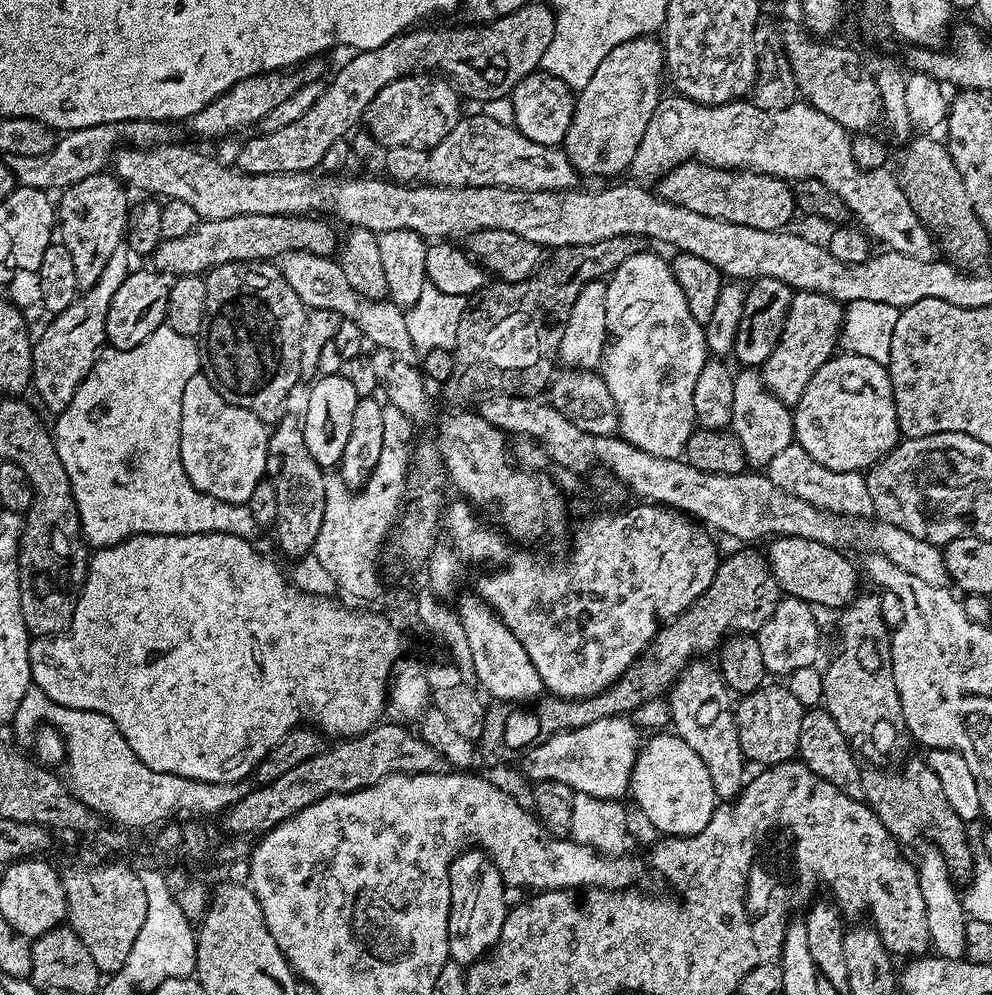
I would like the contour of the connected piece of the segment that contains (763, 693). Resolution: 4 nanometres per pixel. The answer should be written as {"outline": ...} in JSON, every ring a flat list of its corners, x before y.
{"outline":[[768,682,759,688,755,688,753,692,741,695,734,708,740,749,745,761,752,763,753,760,754,763,760,764,756,766,782,764,785,760,793,759,800,750,798,734,802,734,802,718,806,710,802,706,802,702,798,702,798,698,794,698,794,694,790,694,787,686,780,682,772,683,776,684]]}

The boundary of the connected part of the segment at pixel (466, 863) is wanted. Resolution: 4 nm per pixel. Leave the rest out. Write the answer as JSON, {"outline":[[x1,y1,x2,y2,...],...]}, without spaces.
{"outline":[[465,850,450,866,450,918,448,919,448,955,465,966,483,960,498,942,508,917,503,901,505,882,488,855,479,850]]}

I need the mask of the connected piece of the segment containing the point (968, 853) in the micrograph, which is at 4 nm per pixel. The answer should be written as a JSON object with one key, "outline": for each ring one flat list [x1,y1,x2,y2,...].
{"outline":[[927,759,911,760,899,770,885,770,880,766,865,767,860,773,864,800,882,826,886,826,889,836,904,846,914,843,919,836,925,836,940,851,953,877,968,878,972,875,974,853,964,830,966,822,954,814,946,793,942,791,938,774,930,770]]}

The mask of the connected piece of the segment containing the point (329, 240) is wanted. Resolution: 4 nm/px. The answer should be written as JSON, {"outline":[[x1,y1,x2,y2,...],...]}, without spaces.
{"outline":[[242,214,234,218,201,221,185,237,163,239,152,255,153,267,172,278,203,275,223,264,243,260,275,261,292,252,309,252,318,256,332,256,338,248,338,232,327,224,327,219,306,214,271,216,270,214]]}

